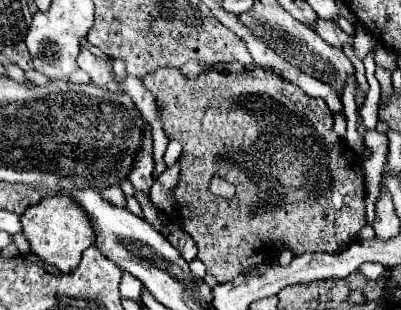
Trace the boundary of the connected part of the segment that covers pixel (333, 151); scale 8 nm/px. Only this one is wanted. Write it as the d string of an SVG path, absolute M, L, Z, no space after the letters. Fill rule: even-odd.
M157 69L151 71L149 75L141 77L143 85L153 93L157 107L159 107L159 119L163 123L163 131L167 135L169 141L179 141L183 151L181 151L181 171L179 171L179 181L173 187L173 199L175 199L175 207L179 207L179 227L197 243L199 255L197 259L201 259L207 267L207 273L213 275L217 279L217 283L227 283L233 281L237 275L243 275L245 271L249 271L255 265L261 263L269 263L273 259L275 253L289 249L295 257L303 255L303 253L341 253L345 247L349 247L353 241L359 239L361 229L365 227L365 175L363 175L363 167L361 167L361 157L355 155L355 151L351 151L345 141L341 141L335 131L333 131L333 115L327 107L327 103L323 99L315 99L309 97L303 89L299 89L297 85L267 73L263 69L253 69L249 73L219 73L217 69L207 69L203 73L199 73L197 79L187 81L181 77L179 69ZM213 175L219 175L221 179L229 181L235 185L235 195L231 199L221 199L221 197L213 197L209 193L209 181Z

